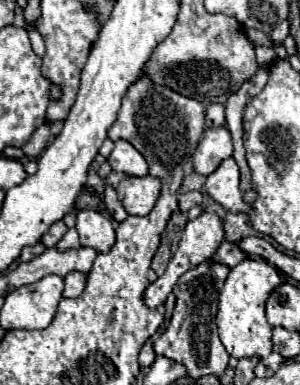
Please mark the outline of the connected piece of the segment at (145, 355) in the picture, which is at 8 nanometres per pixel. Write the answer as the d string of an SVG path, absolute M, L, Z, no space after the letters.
M165 326L159 328L159 330L150 338L148 338L148 342L142 346L142 350L140 350L140 366L150 366L152 362L154 362L154 358L156 358L156 354L154 354L154 348L152 348L152 344L154 344L154 340L157 340L165 330Z

